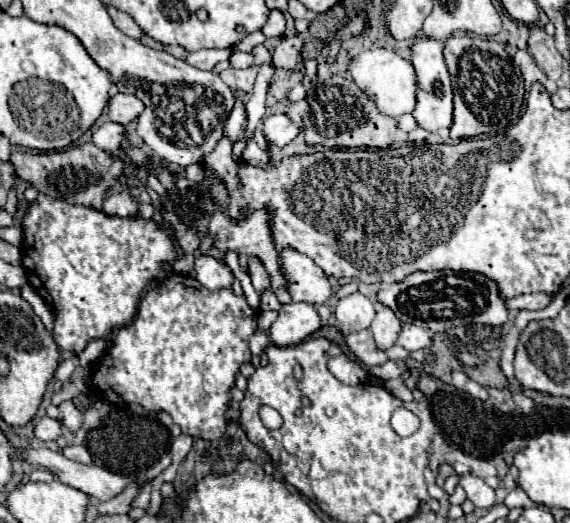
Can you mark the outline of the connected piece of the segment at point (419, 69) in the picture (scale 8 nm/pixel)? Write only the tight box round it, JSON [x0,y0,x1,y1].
[410,35,452,131]

